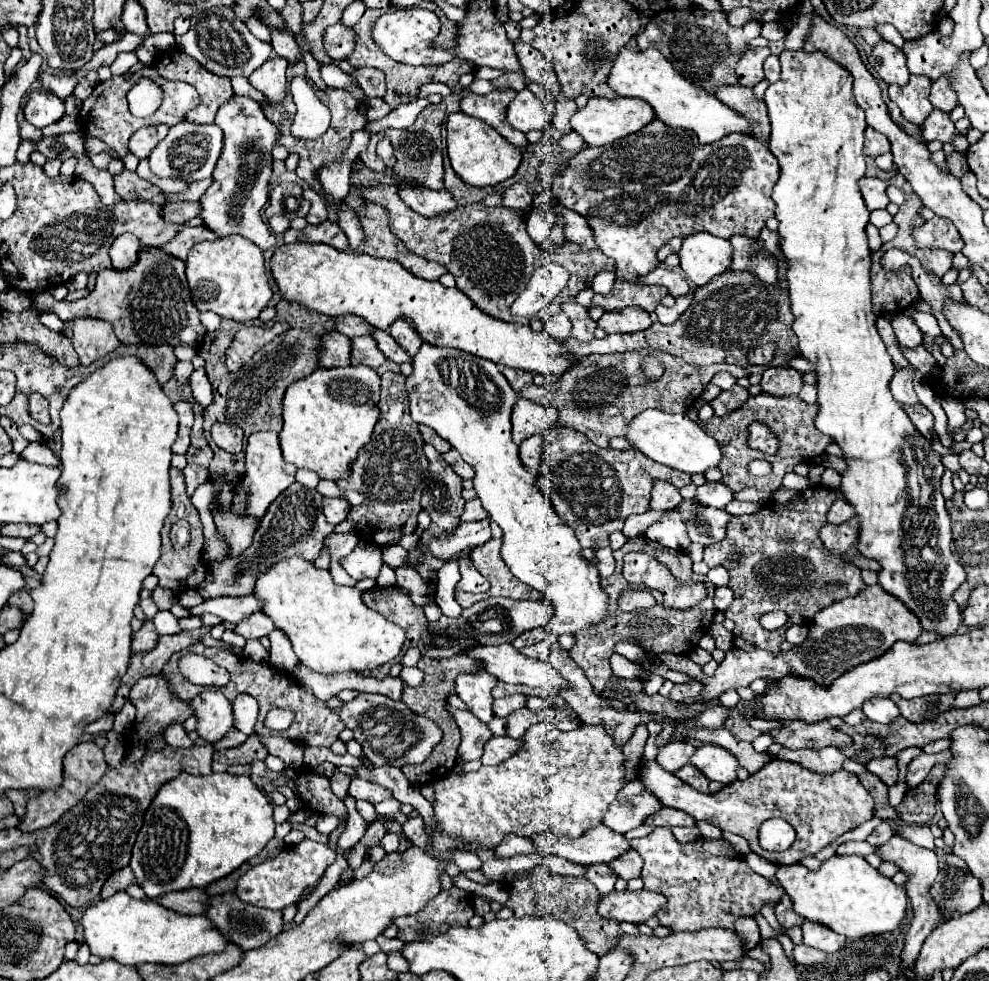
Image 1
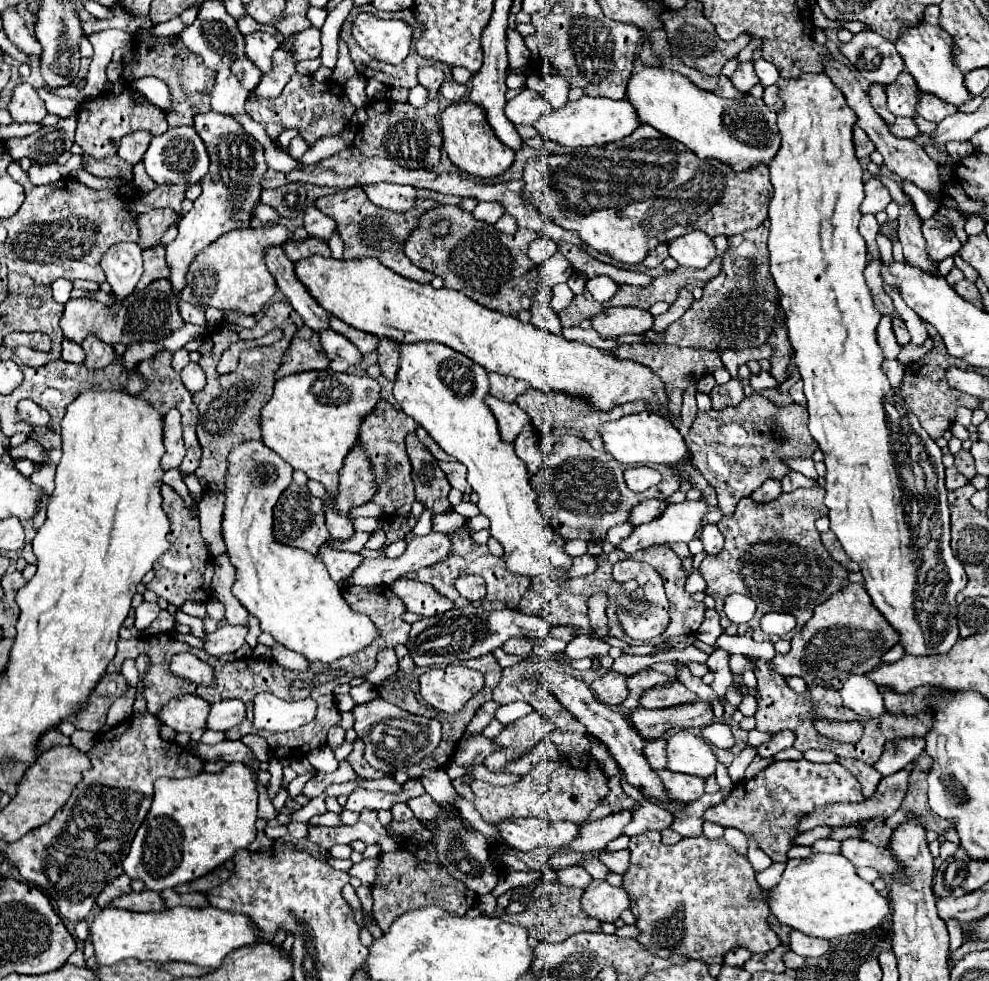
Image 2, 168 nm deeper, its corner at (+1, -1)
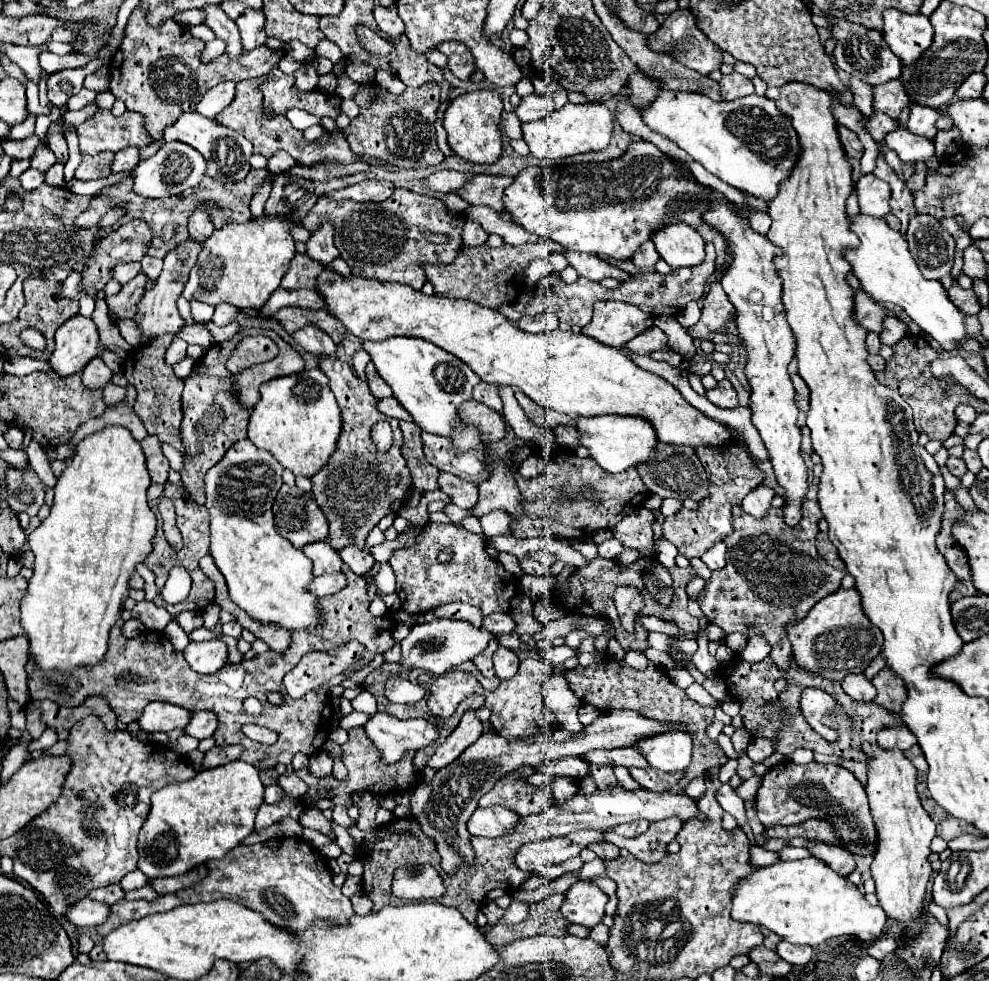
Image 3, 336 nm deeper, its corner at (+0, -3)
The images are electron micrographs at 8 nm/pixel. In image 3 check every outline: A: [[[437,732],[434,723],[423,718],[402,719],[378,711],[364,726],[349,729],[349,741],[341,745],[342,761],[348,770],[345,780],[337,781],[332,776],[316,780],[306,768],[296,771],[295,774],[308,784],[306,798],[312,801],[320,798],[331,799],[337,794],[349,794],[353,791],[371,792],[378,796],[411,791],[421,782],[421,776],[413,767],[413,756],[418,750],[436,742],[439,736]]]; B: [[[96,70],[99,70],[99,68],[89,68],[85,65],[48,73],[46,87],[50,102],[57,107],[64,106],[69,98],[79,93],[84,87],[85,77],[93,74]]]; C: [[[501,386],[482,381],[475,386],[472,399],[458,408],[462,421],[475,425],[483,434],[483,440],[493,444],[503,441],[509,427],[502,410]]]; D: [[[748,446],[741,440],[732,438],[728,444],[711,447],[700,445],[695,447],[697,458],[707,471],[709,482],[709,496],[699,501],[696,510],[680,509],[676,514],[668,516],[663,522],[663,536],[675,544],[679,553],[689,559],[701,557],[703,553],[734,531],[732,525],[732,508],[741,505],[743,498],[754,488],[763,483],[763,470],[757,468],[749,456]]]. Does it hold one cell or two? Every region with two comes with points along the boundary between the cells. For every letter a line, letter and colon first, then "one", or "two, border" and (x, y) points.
A: two, border (362, 727), (382, 762), (395, 763), (410, 750), (415, 753)
B: one
C: two, border (472, 399), (477, 399), (488, 407), (501, 412)
D: one

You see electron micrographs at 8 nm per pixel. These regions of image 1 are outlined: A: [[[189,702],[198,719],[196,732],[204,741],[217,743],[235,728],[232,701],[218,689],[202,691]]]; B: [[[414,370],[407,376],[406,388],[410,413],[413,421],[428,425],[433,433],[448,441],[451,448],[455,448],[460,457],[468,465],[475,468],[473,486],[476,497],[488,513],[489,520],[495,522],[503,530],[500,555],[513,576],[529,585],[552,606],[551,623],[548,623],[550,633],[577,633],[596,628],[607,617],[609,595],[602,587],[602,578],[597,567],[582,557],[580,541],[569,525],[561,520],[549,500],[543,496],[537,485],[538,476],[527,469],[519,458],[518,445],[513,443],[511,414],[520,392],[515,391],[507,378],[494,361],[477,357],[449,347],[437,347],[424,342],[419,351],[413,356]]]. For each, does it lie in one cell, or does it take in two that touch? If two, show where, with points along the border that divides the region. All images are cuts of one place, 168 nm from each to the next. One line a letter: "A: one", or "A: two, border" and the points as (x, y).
A: one
B: one

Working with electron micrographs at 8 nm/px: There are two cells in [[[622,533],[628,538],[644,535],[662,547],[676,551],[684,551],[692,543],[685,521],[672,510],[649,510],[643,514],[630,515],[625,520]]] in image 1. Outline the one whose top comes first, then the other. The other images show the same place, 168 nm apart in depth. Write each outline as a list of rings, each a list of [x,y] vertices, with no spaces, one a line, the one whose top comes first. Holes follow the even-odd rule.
[[[649,510],[643,514],[634,514],[627,517],[625,520],[622,533],[625,537],[634,538],[637,536],[642,536],[646,533],[646,529],[650,527],[653,523],[657,523],[663,516],[670,514],[672,510],[654,511]]]
[[[676,511],[663,516],[663,519],[650,525],[644,536],[669,550],[684,551],[692,543],[687,534],[685,521]]]

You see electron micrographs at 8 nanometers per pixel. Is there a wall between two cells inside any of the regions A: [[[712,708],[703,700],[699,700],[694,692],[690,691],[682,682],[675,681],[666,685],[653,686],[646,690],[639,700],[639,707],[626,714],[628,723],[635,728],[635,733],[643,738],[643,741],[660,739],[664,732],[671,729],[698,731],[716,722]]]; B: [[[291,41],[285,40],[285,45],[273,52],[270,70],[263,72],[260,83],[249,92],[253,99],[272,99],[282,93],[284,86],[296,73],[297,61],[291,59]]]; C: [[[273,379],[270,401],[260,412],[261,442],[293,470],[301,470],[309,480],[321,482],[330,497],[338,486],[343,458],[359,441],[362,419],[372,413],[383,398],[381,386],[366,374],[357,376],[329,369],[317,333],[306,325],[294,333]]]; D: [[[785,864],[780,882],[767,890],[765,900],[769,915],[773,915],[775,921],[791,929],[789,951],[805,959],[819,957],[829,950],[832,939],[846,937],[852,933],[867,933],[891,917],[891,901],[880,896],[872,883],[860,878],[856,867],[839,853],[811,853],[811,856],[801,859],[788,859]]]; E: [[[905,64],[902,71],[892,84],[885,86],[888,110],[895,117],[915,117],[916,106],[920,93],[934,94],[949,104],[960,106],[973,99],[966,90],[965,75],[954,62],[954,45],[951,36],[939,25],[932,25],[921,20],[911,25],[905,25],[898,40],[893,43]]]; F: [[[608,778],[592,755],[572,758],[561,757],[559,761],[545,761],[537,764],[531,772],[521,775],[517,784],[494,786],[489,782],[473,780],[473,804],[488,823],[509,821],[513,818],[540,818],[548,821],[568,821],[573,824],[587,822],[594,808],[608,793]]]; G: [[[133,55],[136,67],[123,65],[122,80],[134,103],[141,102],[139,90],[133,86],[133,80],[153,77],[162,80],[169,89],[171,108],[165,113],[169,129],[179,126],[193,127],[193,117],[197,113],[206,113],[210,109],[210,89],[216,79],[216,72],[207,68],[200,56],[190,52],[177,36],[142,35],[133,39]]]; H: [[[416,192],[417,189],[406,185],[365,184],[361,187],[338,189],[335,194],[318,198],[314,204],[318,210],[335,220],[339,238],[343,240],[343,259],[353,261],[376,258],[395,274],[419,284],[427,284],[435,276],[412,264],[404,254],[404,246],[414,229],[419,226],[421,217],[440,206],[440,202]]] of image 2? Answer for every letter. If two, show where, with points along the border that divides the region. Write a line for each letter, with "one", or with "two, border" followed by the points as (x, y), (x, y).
A: two, border (699, 700), (669, 708), (649, 709), (642, 706), (639, 707)
B: one
C: two, border (328, 369), (323, 368), (289, 373), (275, 381)
D: two, border (791, 931), (796, 929), (807, 935), (829, 941)
E: two, border (905, 71), (913, 79), (921, 92)
F: one
G: one
H: two, border (361, 187), (375, 205), (395, 211), (411, 207), (417, 194)

